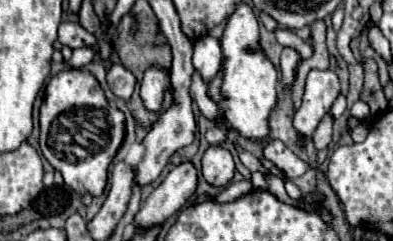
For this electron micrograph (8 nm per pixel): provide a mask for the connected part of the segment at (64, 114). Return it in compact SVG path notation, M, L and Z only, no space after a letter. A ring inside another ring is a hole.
M61 70L57 76L51 78L51 82L45 88L45 100L41 104L41 138L39 146L47 162L61 172L63 180L67 186L71 186L77 194L91 194L91 196L101 196L107 184L107 170L109 164L113 162L119 146L123 144L125 138L125 116L119 108L109 106L99 82L95 76L87 70Z

